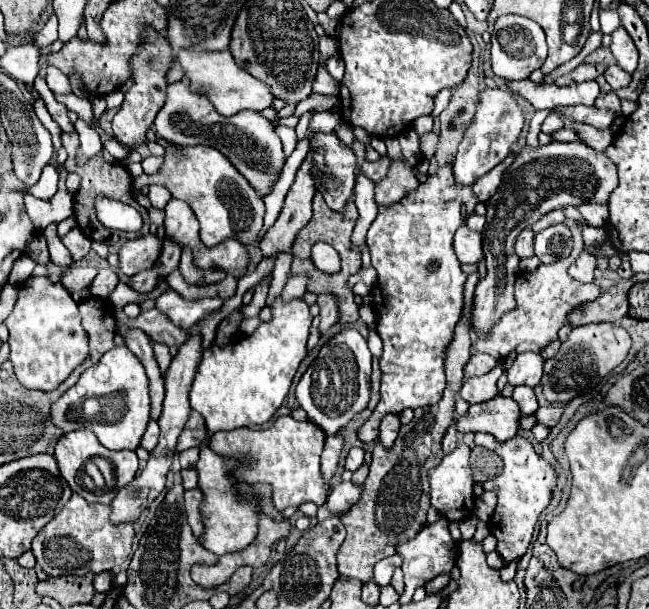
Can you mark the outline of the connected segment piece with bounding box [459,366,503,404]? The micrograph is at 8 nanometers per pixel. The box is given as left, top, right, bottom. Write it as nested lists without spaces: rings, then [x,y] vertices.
[[[497,366],[495,370],[491,370],[489,374],[481,376],[481,378],[469,378],[465,380],[463,388],[461,388],[461,398],[467,404],[481,404],[481,402],[489,402],[491,398],[495,398],[497,394],[497,380],[503,374],[503,366]]]

